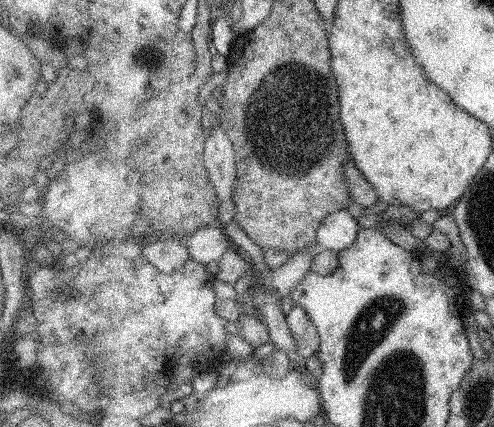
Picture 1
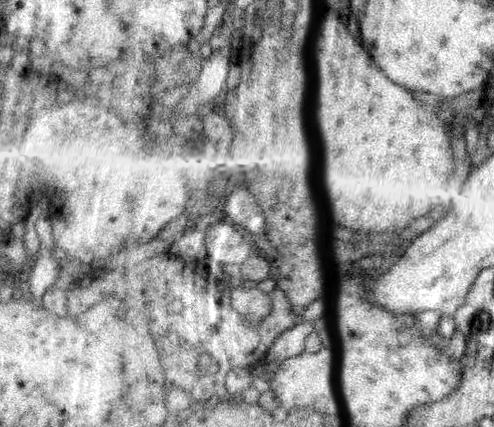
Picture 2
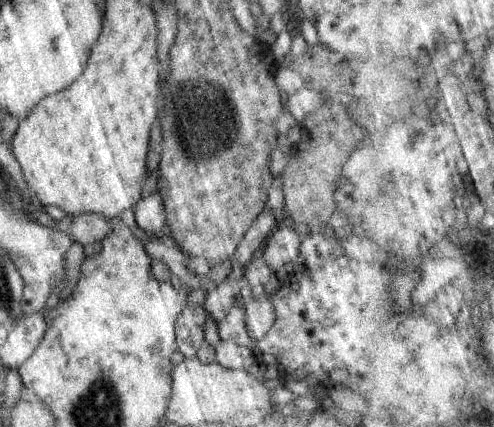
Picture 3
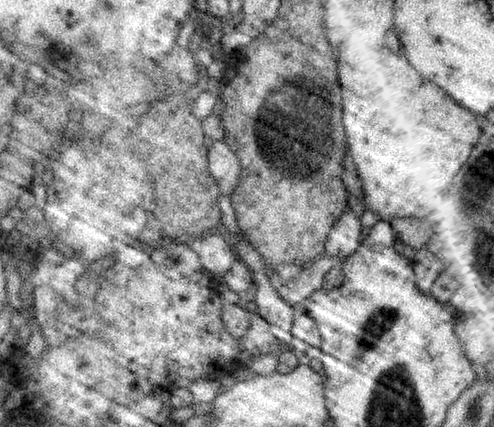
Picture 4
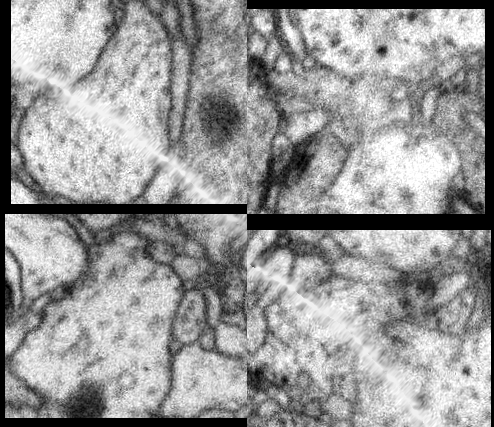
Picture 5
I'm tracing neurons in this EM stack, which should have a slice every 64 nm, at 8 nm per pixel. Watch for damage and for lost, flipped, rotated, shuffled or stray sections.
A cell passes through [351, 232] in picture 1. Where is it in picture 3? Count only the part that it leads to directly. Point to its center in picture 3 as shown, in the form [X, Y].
[148, 215]

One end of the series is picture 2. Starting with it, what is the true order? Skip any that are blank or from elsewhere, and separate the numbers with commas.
2, 5, 3, 4, 1

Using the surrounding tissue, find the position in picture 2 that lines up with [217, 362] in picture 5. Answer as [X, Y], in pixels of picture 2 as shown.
[300, 364]

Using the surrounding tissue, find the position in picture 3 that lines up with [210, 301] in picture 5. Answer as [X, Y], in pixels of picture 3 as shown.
[207, 317]

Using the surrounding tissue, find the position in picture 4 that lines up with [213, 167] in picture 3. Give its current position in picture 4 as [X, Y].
[283, 174]

